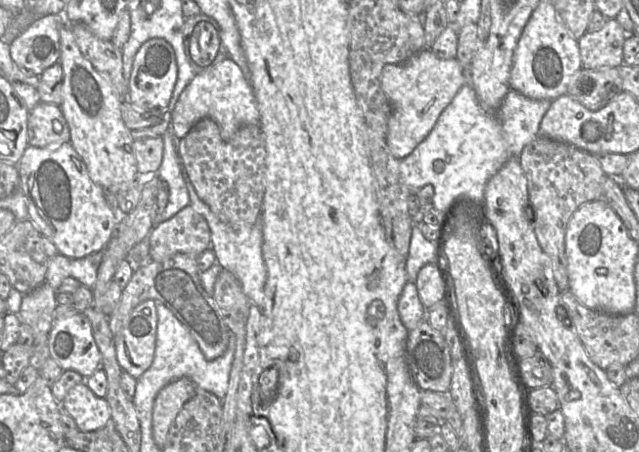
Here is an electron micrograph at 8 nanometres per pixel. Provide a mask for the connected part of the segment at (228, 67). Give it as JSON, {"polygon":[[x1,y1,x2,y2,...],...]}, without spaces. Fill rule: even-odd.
{"polygon":[[228,57,211,70,196,74,182,91,171,112,175,136,182,139,203,118,211,118,217,123,224,141,229,141,243,126,259,125,259,111,250,82,238,65]]}

